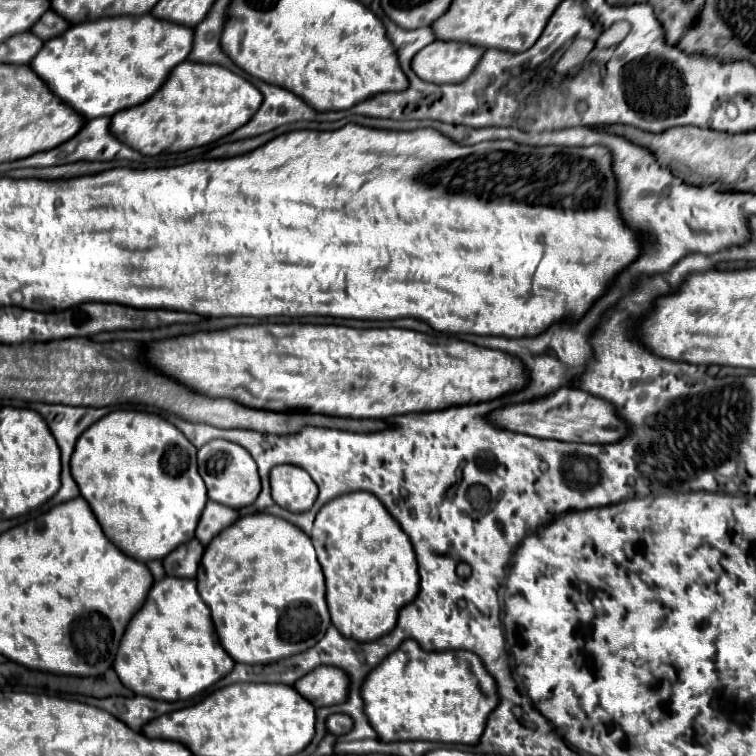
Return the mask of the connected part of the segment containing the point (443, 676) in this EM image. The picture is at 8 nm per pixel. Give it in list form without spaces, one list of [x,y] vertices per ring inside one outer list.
[[[405,640],[393,654],[389,654],[365,680],[363,684],[365,714],[379,738],[385,742],[393,740],[429,740],[443,744],[477,744],[491,710],[499,704],[499,692],[495,678],[487,672],[481,658],[473,652],[449,650],[449,652],[427,652],[415,640]]]

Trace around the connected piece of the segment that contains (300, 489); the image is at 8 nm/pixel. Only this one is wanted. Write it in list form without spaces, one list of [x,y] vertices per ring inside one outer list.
[[[283,464],[271,470],[271,496],[289,512],[307,512],[317,498],[317,484],[299,466]]]

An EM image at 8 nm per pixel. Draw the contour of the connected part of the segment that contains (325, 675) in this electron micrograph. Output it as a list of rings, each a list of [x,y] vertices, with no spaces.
[[[321,666],[305,674],[305,678],[299,678],[295,688],[313,702],[315,708],[321,708],[345,702],[345,694],[349,694],[349,678],[335,666]]]

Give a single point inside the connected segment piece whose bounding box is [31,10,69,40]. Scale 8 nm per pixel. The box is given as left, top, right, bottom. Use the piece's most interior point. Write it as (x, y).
(51, 24)

